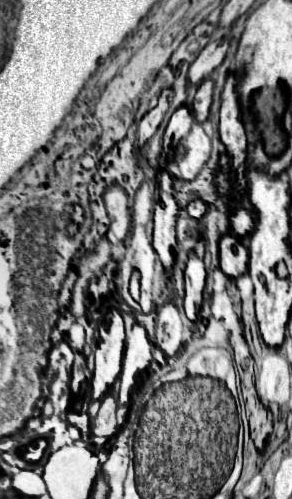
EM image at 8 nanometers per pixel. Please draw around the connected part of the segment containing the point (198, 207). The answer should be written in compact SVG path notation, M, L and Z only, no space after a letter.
M193 199L193 201L187 205L187 211L189 211L191 217L201 219L201 217L205 215L205 211L207 211L207 203L201 201L201 199Z

